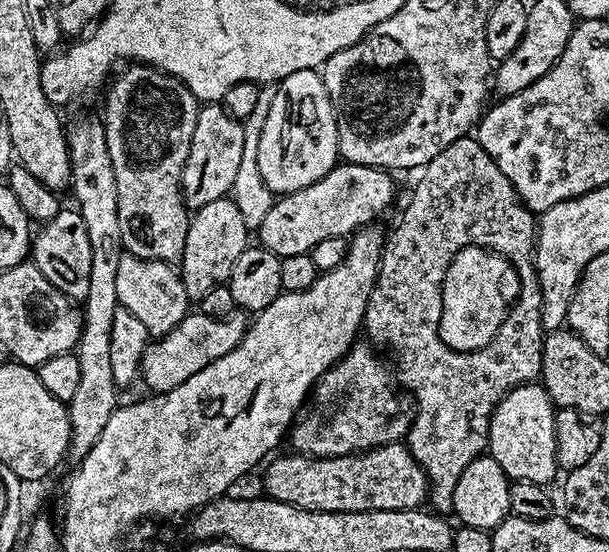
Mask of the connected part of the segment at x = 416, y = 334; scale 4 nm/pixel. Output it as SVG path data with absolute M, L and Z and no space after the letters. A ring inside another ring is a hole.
M469 135L467 137L460 137L455 141L454 143L450 143L450 147L446 147L446 151L438 151L438 155L434 155L434 159L430 159L430 163L428 165L425 165L422 172L419 174L420 177L416 181L416 186L412 189L412 198L408 201L408 206L405 207L404 210L400 213L400 218L396 221L396 226L393 227L392 230L387 230L386 236L384 238L384 247L380 254L380 267L376 274L376 285L372 289L372 294L370 295L370 299L368 300L368 306L364 308L364 324L362 326L363 332L366 334L368 332L367 340L371 342L373 346L381 347L380 345L385 345L386 348L392 349L392 353L394 356L396 356L396 369L394 368L395 376L398 378L399 384L401 386L404 385L406 388L409 389L410 392L412 392L412 397L414 400L416 400L416 413L414 409L414 416L411 418L409 427L408 427L408 433L406 436L406 444L410 452L412 453L412 457L419 463L419 465L422 467L422 471L425 473L425 475L428 477L428 496L427 500L430 502L432 501L431 508L435 510L435 512L444 515L449 512L452 508L452 500L454 499L454 487L458 487L458 479L462 475L462 471L466 469L474 460L475 457L481 456L487 450L488 447L488 424L490 423L490 419L492 418L492 411L496 408L496 404L501 401L501 399L510 392L512 389L516 389L520 385L526 385L532 382L535 382L537 378L539 378L540 375L540 368L542 367L542 347L544 346L544 335L545 330L542 327L542 323L540 322L540 319L542 317L542 291L540 290L540 284L538 283L538 275L536 274L536 262L534 260L534 250L536 247L536 227L538 224L537 218L532 214L531 211L526 208L526 206L523 205L522 202L520 202L520 197L516 192L514 191L514 187L510 183L508 179L506 179L506 175L502 175L502 171L498 171L498 163L494 163L494 159L490 159L490 155L486 155L486 151L483 149L481 145L478 144L476 141L475 136ZM468 245L483 245L486 249L491 249L492 252L500 254L502 257L508 258L509 261L512 262L512 265L515 267L517 273L520 275L520 284L522 286L520 291L520 296L516 298L516 304L511 306L508 311L508 316L505 317L504 322L502 323L502 327L498 327L498 331L494 335L494 339L490 339L490 343L486 343L486 347L482 347L481 349L470 349L467 351L461 351L459 349L452 349L449 347L447 343L444 342L443 336L441 336L440 332L442 329L442 322L444 319L444 307L446 304L446 292L444 293L444 280L448 277L448 268L453 268L454 262L456 260L456 254L462 252L465 247Z

